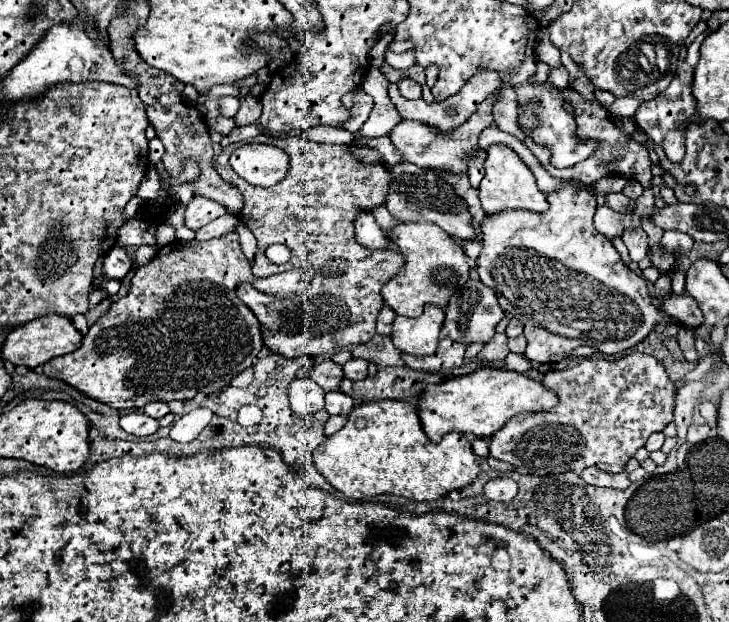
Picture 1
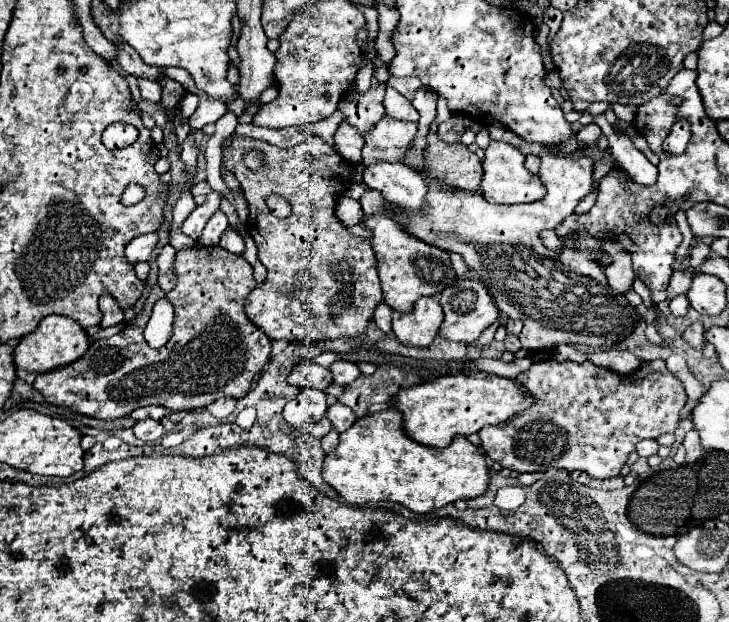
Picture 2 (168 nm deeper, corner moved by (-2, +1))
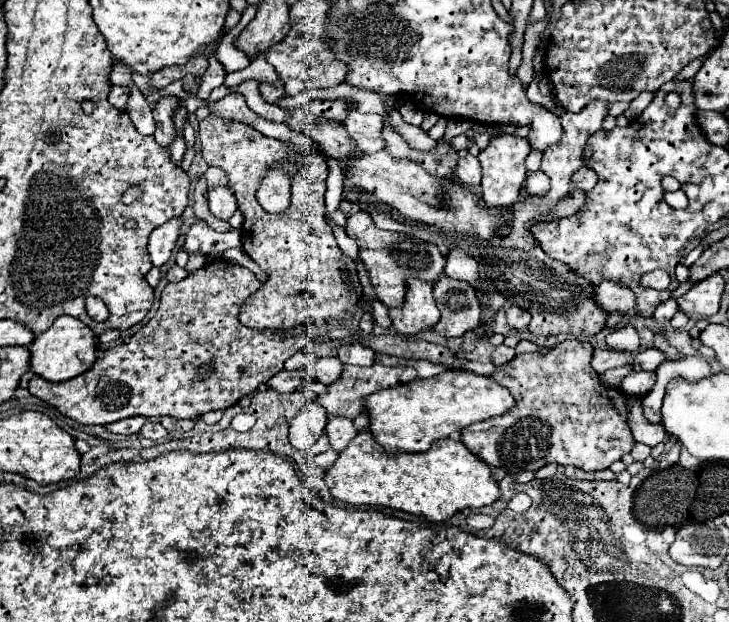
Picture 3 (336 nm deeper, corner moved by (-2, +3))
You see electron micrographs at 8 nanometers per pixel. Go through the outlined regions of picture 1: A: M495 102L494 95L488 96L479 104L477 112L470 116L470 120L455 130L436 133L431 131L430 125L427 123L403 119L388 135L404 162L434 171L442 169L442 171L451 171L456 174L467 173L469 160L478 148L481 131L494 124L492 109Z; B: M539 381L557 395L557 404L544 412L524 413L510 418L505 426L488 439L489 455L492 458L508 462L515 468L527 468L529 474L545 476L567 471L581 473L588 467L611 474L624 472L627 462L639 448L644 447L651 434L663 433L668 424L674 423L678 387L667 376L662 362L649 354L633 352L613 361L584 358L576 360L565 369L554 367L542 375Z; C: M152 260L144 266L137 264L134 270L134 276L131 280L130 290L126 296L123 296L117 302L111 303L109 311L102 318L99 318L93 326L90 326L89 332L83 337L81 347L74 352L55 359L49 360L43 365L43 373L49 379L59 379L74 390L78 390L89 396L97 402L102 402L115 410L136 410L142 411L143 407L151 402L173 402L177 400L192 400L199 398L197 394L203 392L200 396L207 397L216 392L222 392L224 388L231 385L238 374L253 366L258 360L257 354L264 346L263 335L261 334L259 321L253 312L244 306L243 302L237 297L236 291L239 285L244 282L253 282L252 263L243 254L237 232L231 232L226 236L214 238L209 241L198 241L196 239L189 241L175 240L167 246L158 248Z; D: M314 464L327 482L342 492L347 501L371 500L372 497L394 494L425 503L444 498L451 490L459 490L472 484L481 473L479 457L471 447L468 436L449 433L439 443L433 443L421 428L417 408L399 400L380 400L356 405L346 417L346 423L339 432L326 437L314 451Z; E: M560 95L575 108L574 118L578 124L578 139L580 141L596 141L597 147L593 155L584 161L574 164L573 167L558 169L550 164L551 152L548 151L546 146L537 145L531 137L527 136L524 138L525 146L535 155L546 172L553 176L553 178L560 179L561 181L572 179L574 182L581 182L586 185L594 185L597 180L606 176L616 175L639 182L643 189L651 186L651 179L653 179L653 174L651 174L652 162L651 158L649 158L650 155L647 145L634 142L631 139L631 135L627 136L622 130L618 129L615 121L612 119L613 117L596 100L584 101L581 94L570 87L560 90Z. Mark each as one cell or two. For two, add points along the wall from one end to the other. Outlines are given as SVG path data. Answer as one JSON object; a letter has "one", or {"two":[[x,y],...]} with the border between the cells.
{"A":"one","B":"one","C":"one","D":"one","E":"one"}

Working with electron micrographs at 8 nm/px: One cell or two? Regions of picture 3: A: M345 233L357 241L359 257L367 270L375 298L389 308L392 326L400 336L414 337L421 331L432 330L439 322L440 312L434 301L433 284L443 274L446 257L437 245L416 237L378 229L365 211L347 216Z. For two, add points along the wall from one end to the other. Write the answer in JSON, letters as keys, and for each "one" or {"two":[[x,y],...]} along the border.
{"A":{"two":[[433,283],[420,278],[410,277],[405,282],[402,303],[389,308]]}}

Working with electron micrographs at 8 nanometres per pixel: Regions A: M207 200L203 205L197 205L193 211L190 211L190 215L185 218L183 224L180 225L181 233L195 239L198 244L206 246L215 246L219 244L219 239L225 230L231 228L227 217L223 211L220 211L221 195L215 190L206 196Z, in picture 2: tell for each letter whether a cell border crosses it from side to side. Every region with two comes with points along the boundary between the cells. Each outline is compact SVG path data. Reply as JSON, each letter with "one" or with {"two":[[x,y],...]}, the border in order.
{"A":{"two":[[219,210],[206,221],[197,241]]}}

